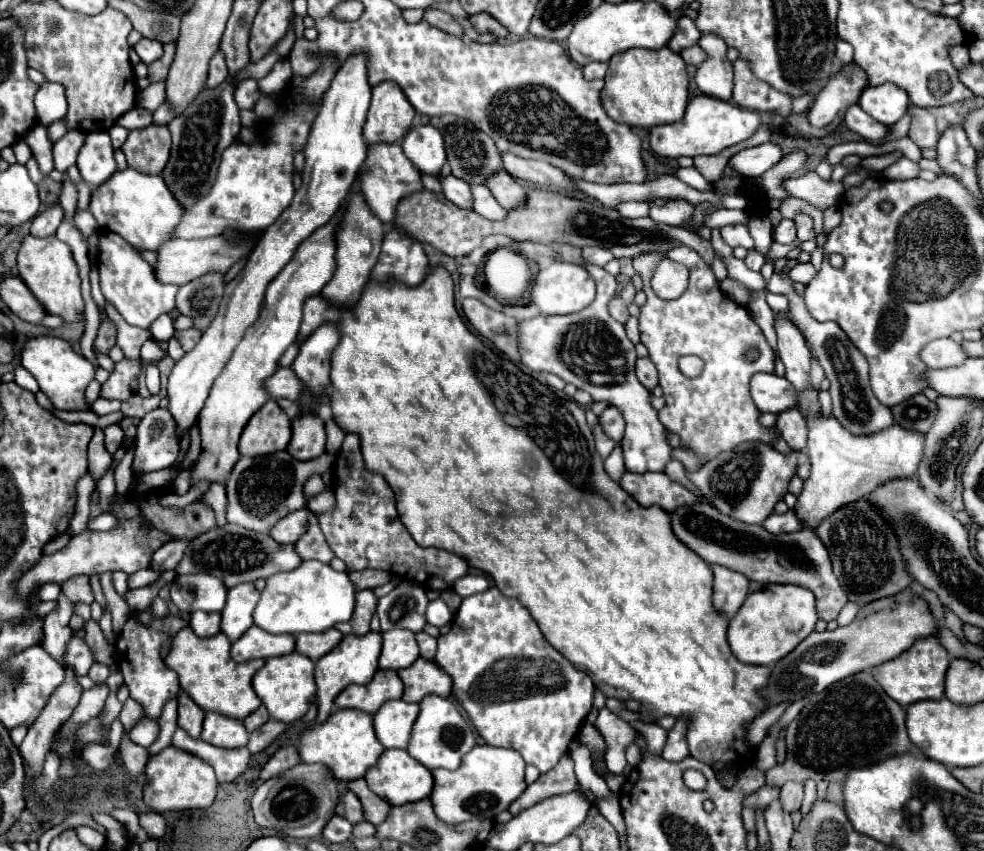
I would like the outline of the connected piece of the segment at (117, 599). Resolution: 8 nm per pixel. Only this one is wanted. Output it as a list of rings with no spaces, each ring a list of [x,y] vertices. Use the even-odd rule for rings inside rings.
[[[106,572],[106,574],[100,574],[100,584],[102,584],[104,596],[106,596],[106,602],[108,602],[108,608],[110,608],[112,620],[114,620],[114,632],[120,634],[124,622],[128,620],[130,606],[128,606],[128,604],[122,600],[122,596],[114,590],[114,586],[112,586],[112,578],[110,578],[108,572]]]

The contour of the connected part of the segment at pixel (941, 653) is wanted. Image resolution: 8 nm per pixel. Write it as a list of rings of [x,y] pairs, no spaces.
[[[930,636],[924,640],[918,640],[904,652],[904,656],[898,656],[896,660],[888,660],[876,668],[870,670],[870,674],[876,678],[876,682],[884,688],[884,692],[896,700],[900,706],[910,706],[920,700],[940,700],[944,696],[944,676],[950,664],[950,656],[946,648],[940,644],[938,638]]]

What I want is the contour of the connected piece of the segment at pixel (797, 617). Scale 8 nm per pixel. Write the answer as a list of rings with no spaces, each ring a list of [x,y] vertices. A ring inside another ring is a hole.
[[[766,584],[762,590],[748,594],[740,610],[728,624],[728,644],[734,656],[748,664],[770,666],[796,648],[816,626],[814,596],[794,584]]]

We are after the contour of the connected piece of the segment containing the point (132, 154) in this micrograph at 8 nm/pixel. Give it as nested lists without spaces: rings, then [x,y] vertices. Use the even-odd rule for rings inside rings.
[[[150,124],[140,130],[130,130],[122,152],[126,154],[128,166],[136,168],[140,174],[162,174],[170,156],[170,130],[168,124]]]

